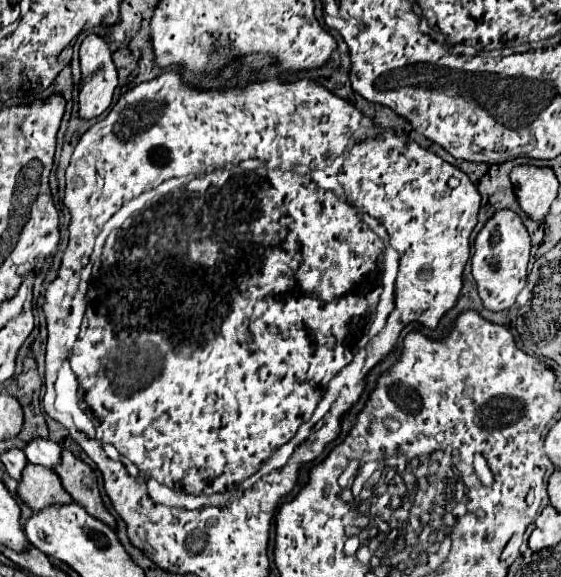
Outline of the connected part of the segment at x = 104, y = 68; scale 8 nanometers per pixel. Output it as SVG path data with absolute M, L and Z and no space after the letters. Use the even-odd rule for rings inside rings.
M88 34L80 46L82 82L80 82L80 118L100 116L112 102L114 88L118 86L118 74L112 64L110 46L96 34Z

